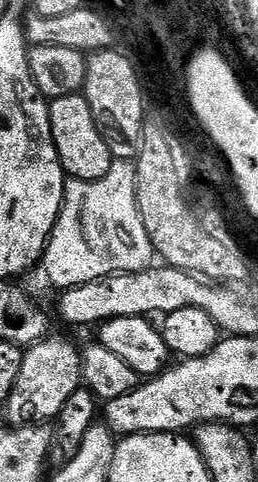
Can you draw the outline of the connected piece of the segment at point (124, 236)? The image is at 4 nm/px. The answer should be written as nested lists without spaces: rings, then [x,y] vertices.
[[[115,161],[100,181],[85,183],[70,179],[67,182],[62,211],[42,252],[40,267],[46,270],[46,279],[52,286],[65,289],[106,279],[109,275],[144,271],[154,254],[138,208],[137,166],[130,161]]]

